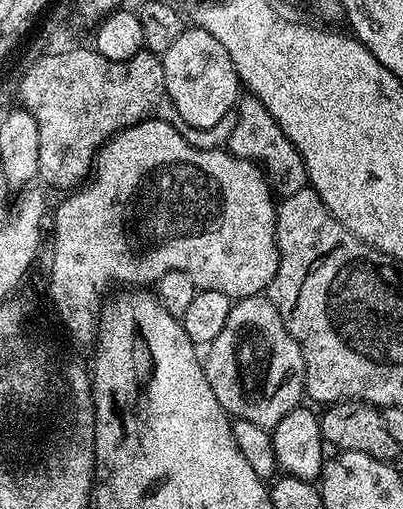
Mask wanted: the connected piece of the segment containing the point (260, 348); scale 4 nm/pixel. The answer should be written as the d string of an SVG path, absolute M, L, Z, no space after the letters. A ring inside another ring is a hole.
M265 294L237 300L228 313L228 321L224 321L224 329L220 329L216 341L208 344L205 351L204 370L208 377L208 385L212 385L216 401L220 401L226 414L234 419L252 421L252 425L273 429L280 421L280 417L284 417L293 407L303 402L306 366L302 350L298 342L291 337L287 320Z

